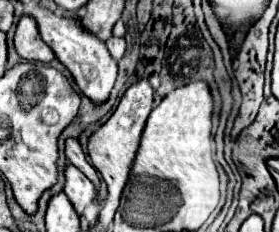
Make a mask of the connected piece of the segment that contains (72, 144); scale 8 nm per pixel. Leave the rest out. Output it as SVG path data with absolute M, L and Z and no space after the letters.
M72 137L66 139L66 157L68 157L68 161L70 161L76 169L80 169L80 171L94 183L94 187L96 187L96 191L98 191L98 187L100 187L100 175L98 175L98 171L86 161L86 155L82 153L78 139L72 139Z

